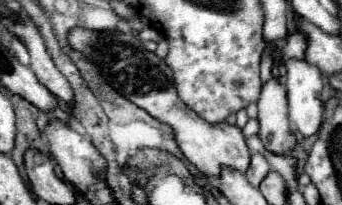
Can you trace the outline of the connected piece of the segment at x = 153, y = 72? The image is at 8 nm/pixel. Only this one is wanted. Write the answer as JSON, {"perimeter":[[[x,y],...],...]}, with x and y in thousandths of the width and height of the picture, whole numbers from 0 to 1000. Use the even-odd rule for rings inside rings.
{"perimeter":[[[213,132],[196,161],[196,190],[202,190],[208,239],[243,259],[260,307],[289,327],[289,356],[301,366],[307,405],[319,405],[342,454],[354,454],[365,483],[377,483],[401,522],[424,532],[459,590],[494,610],[547,785],[564,795],[594,854],[640,863],[646,815],[681,815],[705,844],[722,834],[728,727],[716,707],[711,639],[670,600],[617,610],[599,580],[588,580],[576,551],[541,532],[512,444],[506,366],[494,327],[482,317],[482,298],[459,288],[453,259],[430,249],[395,171],[371,171],[348,151],[266,151],[243,132]],[[319,161],[336,161],[336,171],[319,171]]]}

